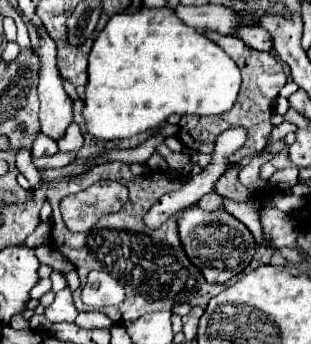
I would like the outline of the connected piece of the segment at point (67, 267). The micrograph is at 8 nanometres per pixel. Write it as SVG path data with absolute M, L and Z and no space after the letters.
M41 245L34 248L36 257L40 264L51 266L54 270L66 274L74 269L74 265L66 260L64 256L56 249L48 245Z

